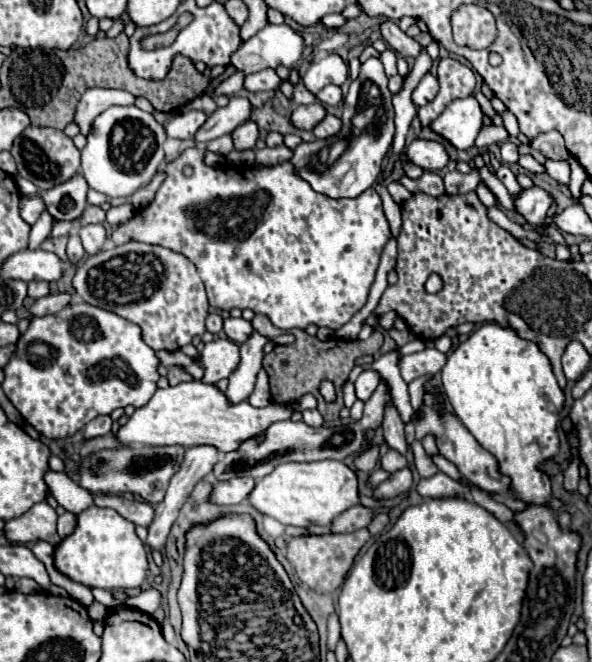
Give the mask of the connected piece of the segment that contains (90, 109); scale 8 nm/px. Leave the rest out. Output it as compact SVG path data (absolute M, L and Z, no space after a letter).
M88 89L82 99L76 105L76 115L74 115L74 123L78 123L80 131L86 135L86 131L90 129L92 121L100 115L100 111L112 107L112 105L132 105L134 97L128 91L120 91L120 89Z

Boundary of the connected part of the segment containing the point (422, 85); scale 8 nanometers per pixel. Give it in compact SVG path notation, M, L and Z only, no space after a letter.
M426 73L426 75L422 77L422 81L418 83L418 87L414 89L414 93L412 93L414 105L418 105L418 107L420 107L420 105L426 105L428 101L432 101L432 99L436 97L438 89L440 89L438 79L436 79L432 73Z

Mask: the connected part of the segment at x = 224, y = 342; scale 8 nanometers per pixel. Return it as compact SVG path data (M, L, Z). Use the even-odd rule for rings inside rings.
M216 339L200 351L200 365L206 369L204 383L216 385L220 379L230 377L240 363L240 345L230 339Z

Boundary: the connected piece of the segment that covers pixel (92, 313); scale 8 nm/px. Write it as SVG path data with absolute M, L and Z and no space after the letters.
M80 301L70 303L54 315L30 319L26 333L20 335L16 343L12 359L4 367L2 389L26 423L32 425L40 435L48 439L68 439L98 415L110 415L114 409L124 409L128 405L134 409L144 407L158 389L158 365L160 359L156 357L156 351L144 343L140 327L112 311L104 311Z

